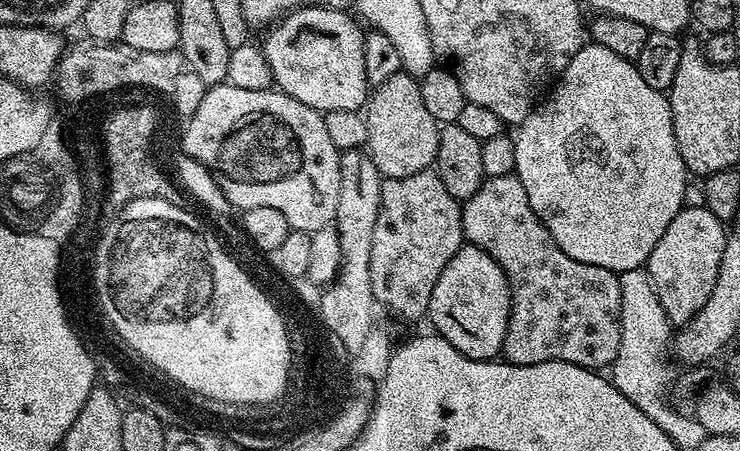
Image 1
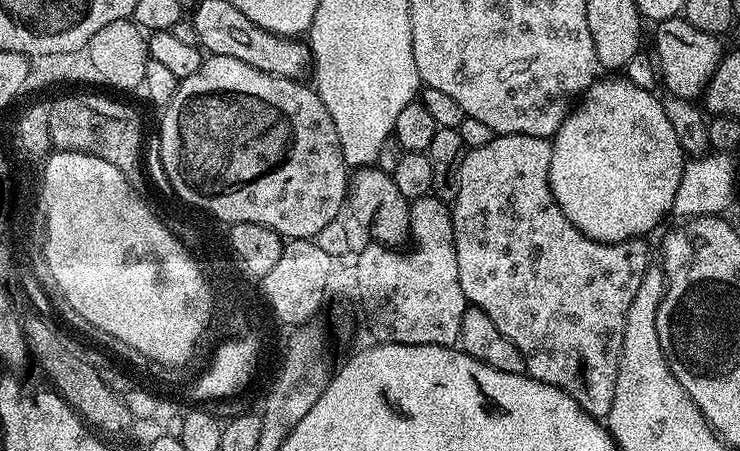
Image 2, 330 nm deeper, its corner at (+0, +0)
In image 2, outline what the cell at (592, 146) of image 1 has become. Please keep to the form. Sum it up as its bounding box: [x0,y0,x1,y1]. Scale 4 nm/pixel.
[548,75,686,244]

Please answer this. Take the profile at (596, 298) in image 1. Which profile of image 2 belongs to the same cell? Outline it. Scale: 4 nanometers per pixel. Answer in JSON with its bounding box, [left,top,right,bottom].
[451,134,650,418]

